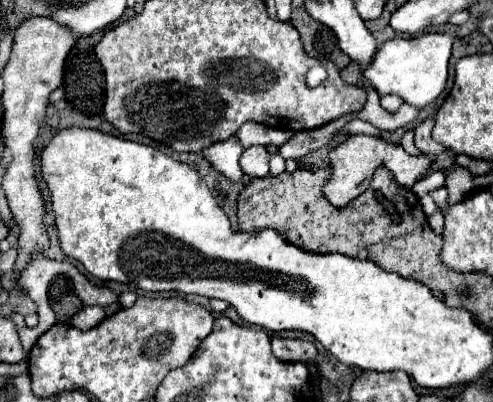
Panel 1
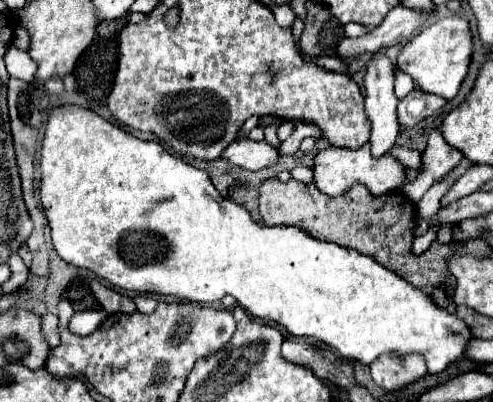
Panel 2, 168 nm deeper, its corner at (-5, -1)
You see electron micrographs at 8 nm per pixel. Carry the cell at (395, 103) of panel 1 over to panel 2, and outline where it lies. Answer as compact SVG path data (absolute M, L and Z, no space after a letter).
M395 67L395 93L397 93L397 97L403 99L403 97L409 95L413 89L415 89L415 81L411 79L411 75L407 75L407 73L403 73L403 71L399 71L399 69Z

